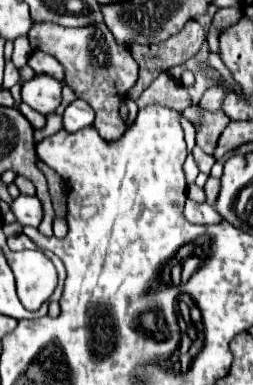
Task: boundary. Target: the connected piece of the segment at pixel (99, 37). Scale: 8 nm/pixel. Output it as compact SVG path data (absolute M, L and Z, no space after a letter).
M52 22L34 24L28 32L30 46L54 56L64 66L64 84L74 90L74 94L86 100L96 112L94 128L106 142L118 140L126 132L126 124L120 118L120 106L128 90L136 84L138 64L134 62L130 50L120 46L106 24L82 26L82 28L64 28Z

